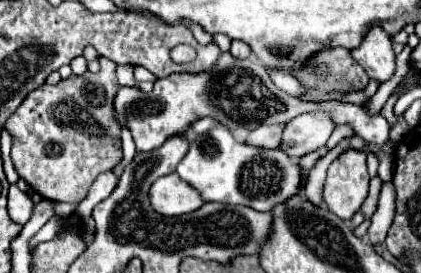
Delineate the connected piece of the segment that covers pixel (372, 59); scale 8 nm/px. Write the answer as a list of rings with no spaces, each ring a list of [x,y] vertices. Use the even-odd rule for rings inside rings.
[[[379,24],[371,26],[361,44],[351,50],[351,56],[365,68],[369,78],[379,82],[389,80],[395,72],[395,52],[391,48],[391,38]]]

